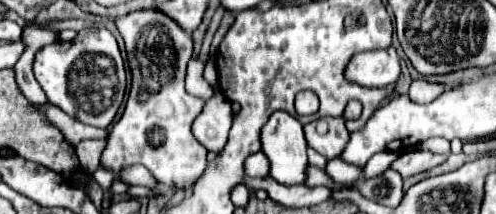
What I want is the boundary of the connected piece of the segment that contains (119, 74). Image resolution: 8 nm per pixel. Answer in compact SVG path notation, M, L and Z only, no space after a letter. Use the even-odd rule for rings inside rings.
M81 29L73 41L55 41L35 53L35 79L47 93L47 99L85 125L107 129L123 101L127 77L115 37L105 29Z

